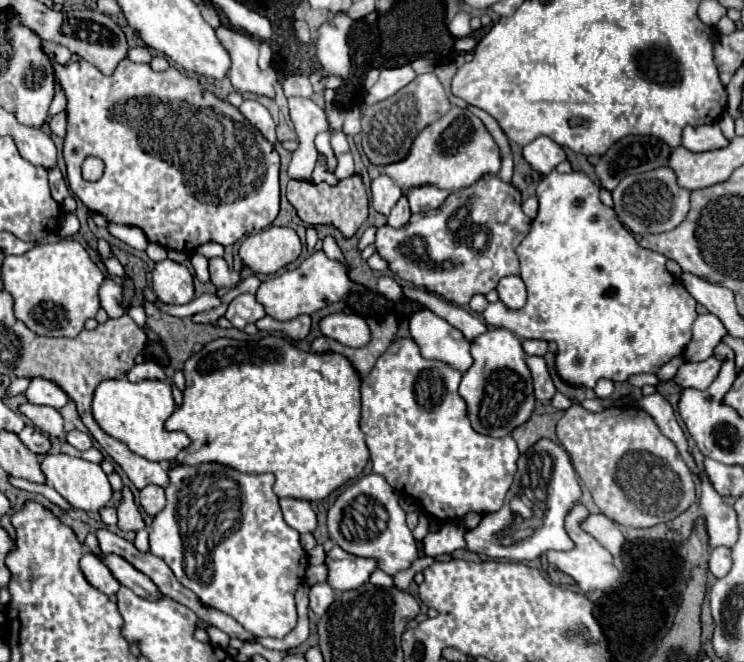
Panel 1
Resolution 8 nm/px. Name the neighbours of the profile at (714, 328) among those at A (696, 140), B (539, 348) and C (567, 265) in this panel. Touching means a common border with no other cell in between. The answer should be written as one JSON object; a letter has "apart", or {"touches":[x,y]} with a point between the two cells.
{"A":"apart","B":"apart","C":{"touches":[691,335]}}

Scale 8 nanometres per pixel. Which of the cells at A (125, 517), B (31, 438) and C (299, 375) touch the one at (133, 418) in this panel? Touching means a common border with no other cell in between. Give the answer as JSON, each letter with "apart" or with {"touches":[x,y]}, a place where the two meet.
{"A":"apart","B":"apart","C":{"touches":[176,431]}}

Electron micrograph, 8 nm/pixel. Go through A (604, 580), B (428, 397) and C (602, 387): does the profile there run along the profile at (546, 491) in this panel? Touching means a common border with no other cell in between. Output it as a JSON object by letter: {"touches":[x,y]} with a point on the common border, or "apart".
{"A":{"touches":[568,534]},"B":{"touches":[508,489]},"C":"apart"}

